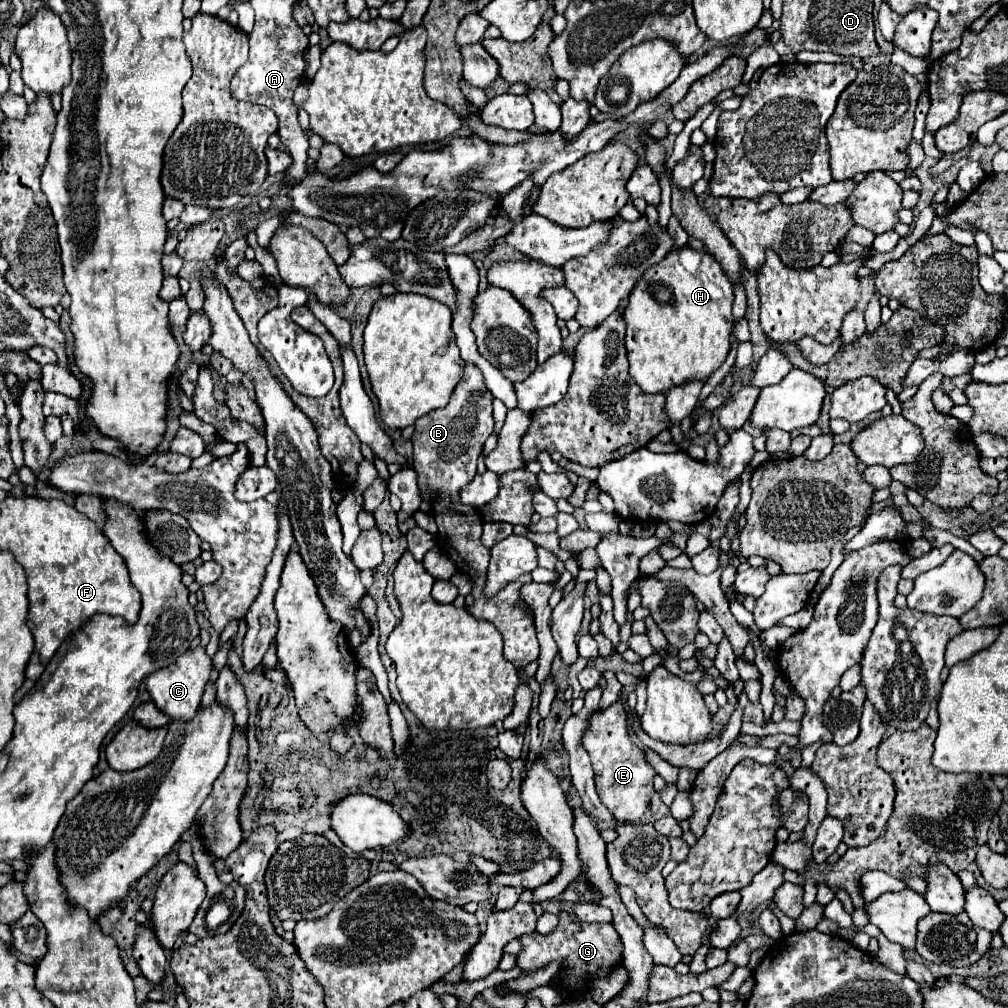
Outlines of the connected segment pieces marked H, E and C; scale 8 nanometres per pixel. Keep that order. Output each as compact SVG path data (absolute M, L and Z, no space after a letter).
M689 246L671 250L665 260L641 276L641 282L633 288L629 304L623 312L627 322L627 356L631 364L631 378L639 384L645 394L667 392L673 386L681 386L691 380L705 382L727 358L731 350L733 332L733 284L721 270L719 262L709 252L697 252Z
M619 702L607 710L597 710L591 714L589 728L585 728L581 736L581 746L591 756L601 804L615 816L617 822L639 822L655 794L655 770L647 764L643 752L631 742L627 734L627 714Z
M197 646L197 648L191 648L185 654L181 654L181 658L177 658L177 662L167 666L165 670L157 670L155 674L151 674L147 678L147 690L149 690L155 706L165 716L169 716L171 722L175 722L175 720L189 722L189 720L193 720L193 716L199 710L201 696L205 692L205 684L209 682L209 674L211 674L211 658L205 654L205 648Z

